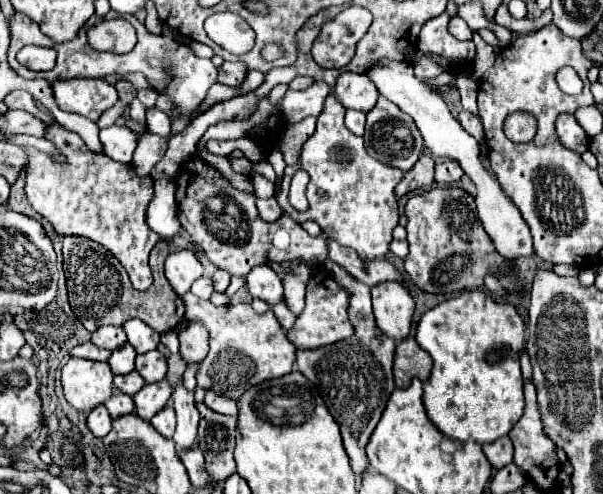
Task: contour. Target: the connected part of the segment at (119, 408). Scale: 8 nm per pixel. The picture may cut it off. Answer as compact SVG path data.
M113 389L113 397L111 397L109 401L105 401L105 407L107 407L111 419L121 417L121 415L125 415L125 413L131 413L131 411L135 409L135 405L133 405L133 397L121 393L119 389Z

